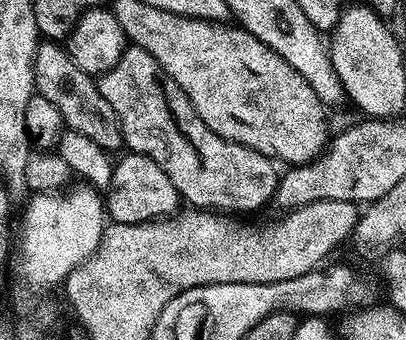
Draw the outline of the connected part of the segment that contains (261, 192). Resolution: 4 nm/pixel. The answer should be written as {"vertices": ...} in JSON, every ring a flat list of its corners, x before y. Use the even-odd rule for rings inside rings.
{"vertices":[[131,46,126,49,116,67,97,80,97,89,103,94,103,98,107,98,107,102,111,102,111,110,115,110,117,120,121,123,124,147,129,152,138,152,154,160,163,174,171,178,178,197,194,208,245,214,241,212,253,212,256,208,263,207,268,200,272,201,277,194,278,165,268,156,215,134,205,125,203,118,197,116,187,94,175,90,174,85,169,82,165,82,161,88,157,76,159,77,159,69,155,58,151,58,151,54,141,48]]}

